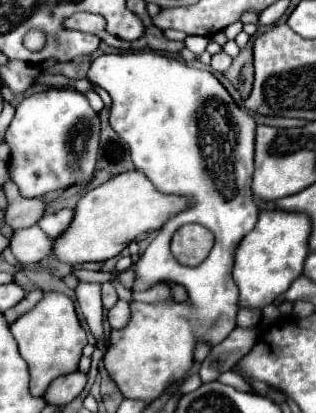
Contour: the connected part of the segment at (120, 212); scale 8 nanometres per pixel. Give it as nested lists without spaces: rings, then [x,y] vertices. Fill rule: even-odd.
[[[141,171],[115,175],[79,199],[71,225],[53,241],[53,253],[57,261],[67,265],[103,263],[119,255],[139,235],[147,233],[149,229],[159,229],[171,215],[185,209],[187,203],[187,199],[157,191]]]

